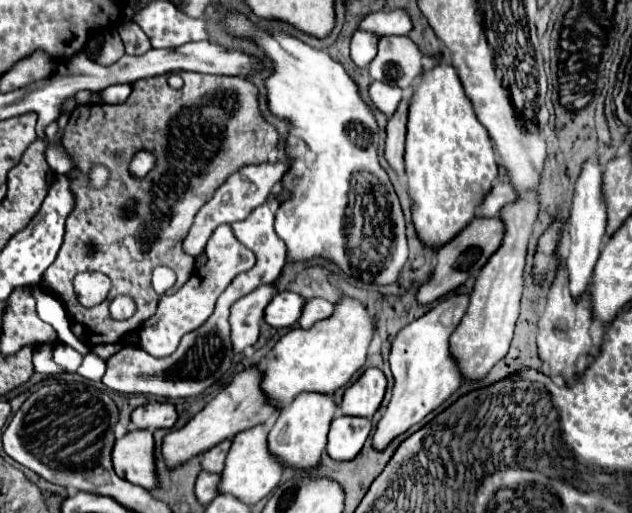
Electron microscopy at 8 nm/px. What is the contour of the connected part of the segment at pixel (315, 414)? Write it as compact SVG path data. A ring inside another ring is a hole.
M299 394L291 406L285 406L279 412L279 418L275 426L269 432L269 450L283 458L285 466L297 466L297 468L311 468L319 462L321 452L325 450L327 432L331 426L331 420L335 418L337 402L331 394Z

